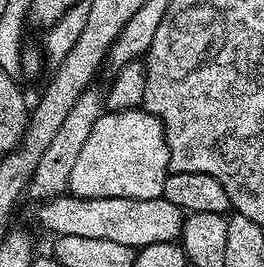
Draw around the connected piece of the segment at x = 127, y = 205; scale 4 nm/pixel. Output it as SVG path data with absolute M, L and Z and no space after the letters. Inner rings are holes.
M74 194L56 195L52 199L45 199L39 204L36 219L44 231L49 231L52 237L69 235L70 237L98 237L98 241L114 241L118 245L126 245L139 249L146 245L173 242L184 227L185 212L178 209L178 205L170 205L163 197L158 199L127 199L126 197L94 197L80 199Z

